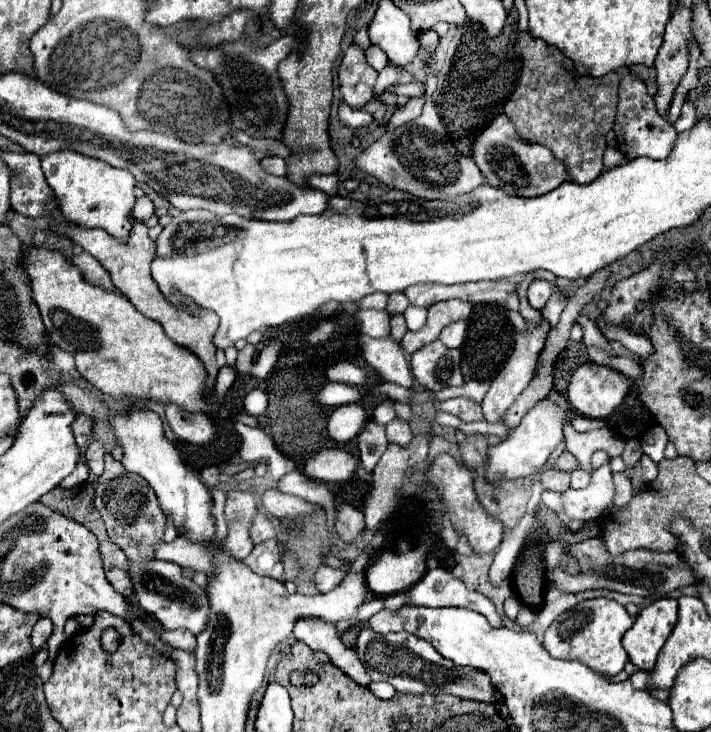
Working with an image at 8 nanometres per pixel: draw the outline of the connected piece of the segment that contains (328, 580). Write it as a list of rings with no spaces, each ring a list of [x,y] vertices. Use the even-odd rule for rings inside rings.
[[[342,561],[340,567],[326,567],[326,565],[322,565],[322,567],[316,571],[316,575],[314,575],[316,589],[318,589],[320,593],[322,593],[322,591],[324,591],[324,593],[332,591],[336,585],[340,585],[340,583],[344,581],[344,577],[348,575],[350,567],[352,567],[352,561]]]

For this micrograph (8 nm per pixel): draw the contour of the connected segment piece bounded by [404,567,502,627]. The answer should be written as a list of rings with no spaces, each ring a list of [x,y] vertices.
[[[430,569],[414,587],[406,591],[406,605],[418,607],[464,607],[482,613],[492,627],[502,627],[492,601],[482,593],[468,589],[460,579],[452,577],[446,569]]]

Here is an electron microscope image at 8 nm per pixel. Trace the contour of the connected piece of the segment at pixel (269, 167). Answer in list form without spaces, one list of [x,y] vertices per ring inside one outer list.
[[[264,157],[264,159],[260,161],[260,165],[262,165],[262,169],[264,169],[266,173],[270,173],[270,175],[284,175],[284,173],[286,173],[286,163],[284,163],[284,159],[280,159],[280,157]]]

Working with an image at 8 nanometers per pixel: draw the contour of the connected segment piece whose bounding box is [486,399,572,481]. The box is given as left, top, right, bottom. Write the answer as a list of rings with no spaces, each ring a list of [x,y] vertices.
[[[542,399],[536,403],[532,411],[522,419],[522,423],[510,433],[510,437],[496,447],[490,447],[488,453],[488,465],[486,465],[486,477],[490,481],[500,481],[502,477],[510,479],[524,479],[534,469],[542,469],[552,455],[552,451],[560,445],[564,437],[564,425],[570,423],[570,411],[562,405],[558,405],[552,399]]]

